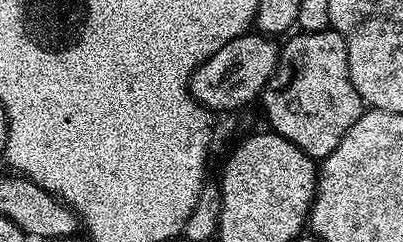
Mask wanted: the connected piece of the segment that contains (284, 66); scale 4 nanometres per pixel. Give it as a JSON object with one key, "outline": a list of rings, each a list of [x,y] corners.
{"outline":[[[330,27],[316,33],[299,31],[288,36],[282,42],[277,67],[261,94],[262,105],[263,113],[271,124],[268,126],[273,132],[289,139],[289,143],[305,151],[305,155],[312,159],[328,157],[337,143],[345,139],[345,131],[349,131],[349,127],[353,127],[353,123],[357,123],[357,119],[361,119],[365,112],[361,95],[357,95],[357,87],[353,87],[353,79],[349,75],[349,51],[345,47],[343,36]]]}

